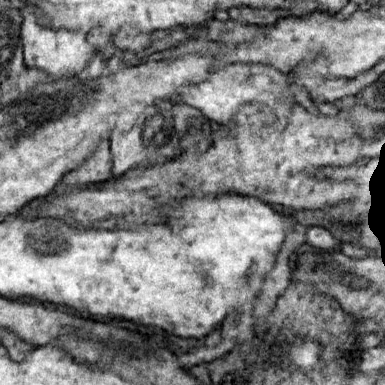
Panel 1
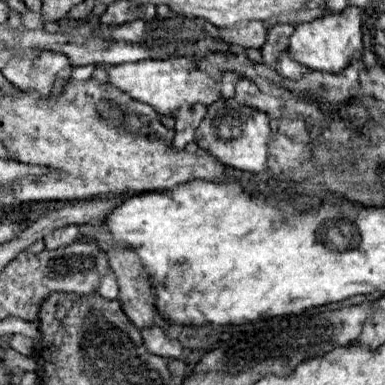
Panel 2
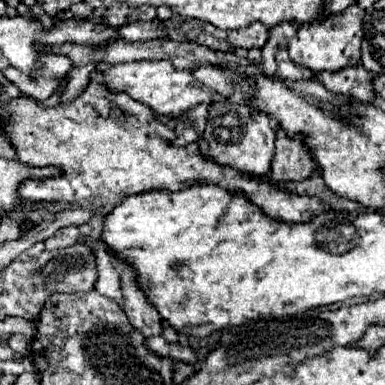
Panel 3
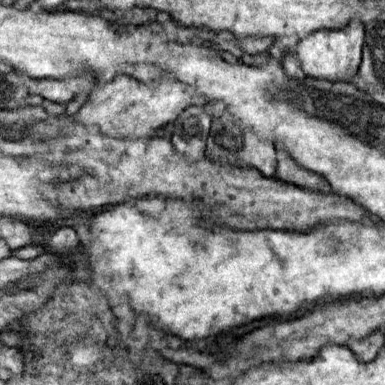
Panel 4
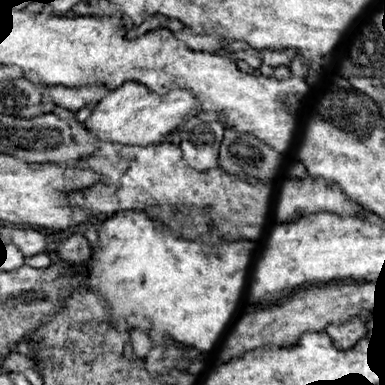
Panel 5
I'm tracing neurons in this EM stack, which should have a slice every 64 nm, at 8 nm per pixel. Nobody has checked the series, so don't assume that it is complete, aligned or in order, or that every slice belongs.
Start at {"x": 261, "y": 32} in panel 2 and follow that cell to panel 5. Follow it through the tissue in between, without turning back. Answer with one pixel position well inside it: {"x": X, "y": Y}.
{"x": 274, "y": 59}

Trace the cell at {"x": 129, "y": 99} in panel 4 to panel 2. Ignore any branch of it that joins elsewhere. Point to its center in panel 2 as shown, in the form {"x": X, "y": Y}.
{"x": 166, "y": 84}

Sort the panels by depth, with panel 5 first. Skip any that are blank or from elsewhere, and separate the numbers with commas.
5, 4, 1, 3, 2

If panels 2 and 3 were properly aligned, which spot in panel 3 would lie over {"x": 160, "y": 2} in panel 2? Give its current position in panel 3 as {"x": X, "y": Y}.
{"x": 160, "y": 2}

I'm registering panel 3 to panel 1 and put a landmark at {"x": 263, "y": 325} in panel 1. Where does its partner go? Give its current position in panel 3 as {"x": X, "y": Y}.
{"x": 121, "y": 325}

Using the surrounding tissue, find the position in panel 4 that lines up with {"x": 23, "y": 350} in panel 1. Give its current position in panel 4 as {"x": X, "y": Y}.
{"x": 361, "y": 350}

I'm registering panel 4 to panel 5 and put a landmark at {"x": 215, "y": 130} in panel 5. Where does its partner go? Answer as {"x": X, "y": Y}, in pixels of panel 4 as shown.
{"x": 203, "y": 123}

